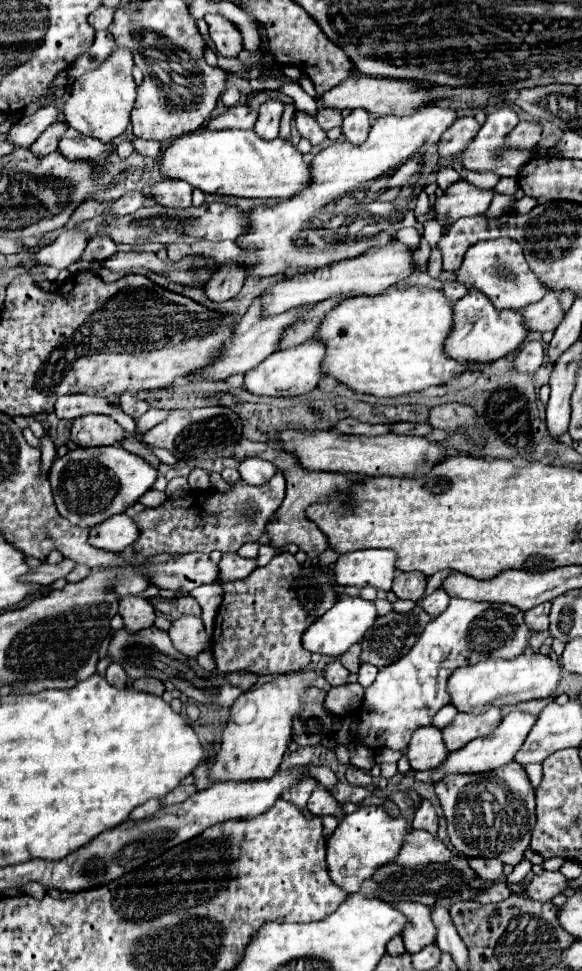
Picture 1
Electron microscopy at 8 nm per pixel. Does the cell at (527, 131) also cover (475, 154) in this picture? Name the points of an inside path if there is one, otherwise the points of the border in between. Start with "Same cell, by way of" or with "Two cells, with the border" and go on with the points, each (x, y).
Two cells, with the border (521, 121), (517, 128), (514, 128), (514, 131), (507, 137), (507, 141), (511, 147), (534, 151)

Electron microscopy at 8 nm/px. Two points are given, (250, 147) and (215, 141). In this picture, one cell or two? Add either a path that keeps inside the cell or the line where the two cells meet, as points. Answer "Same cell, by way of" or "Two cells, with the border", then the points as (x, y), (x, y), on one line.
Same cell, by way of (247, 147)

